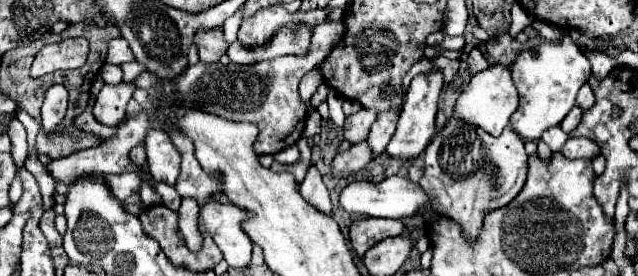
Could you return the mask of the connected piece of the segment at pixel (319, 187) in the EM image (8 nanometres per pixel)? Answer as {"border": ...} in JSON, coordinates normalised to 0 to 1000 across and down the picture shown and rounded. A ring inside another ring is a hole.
{"border":[[[484,598],[484,620],[481,620],[475,663],[469,663],[469,685],[472,685],[475,714],[487,714],[491,750],[503,757],[503,772],[519,772],[516,692],[513,692],[506,641],[494,598]]]}

